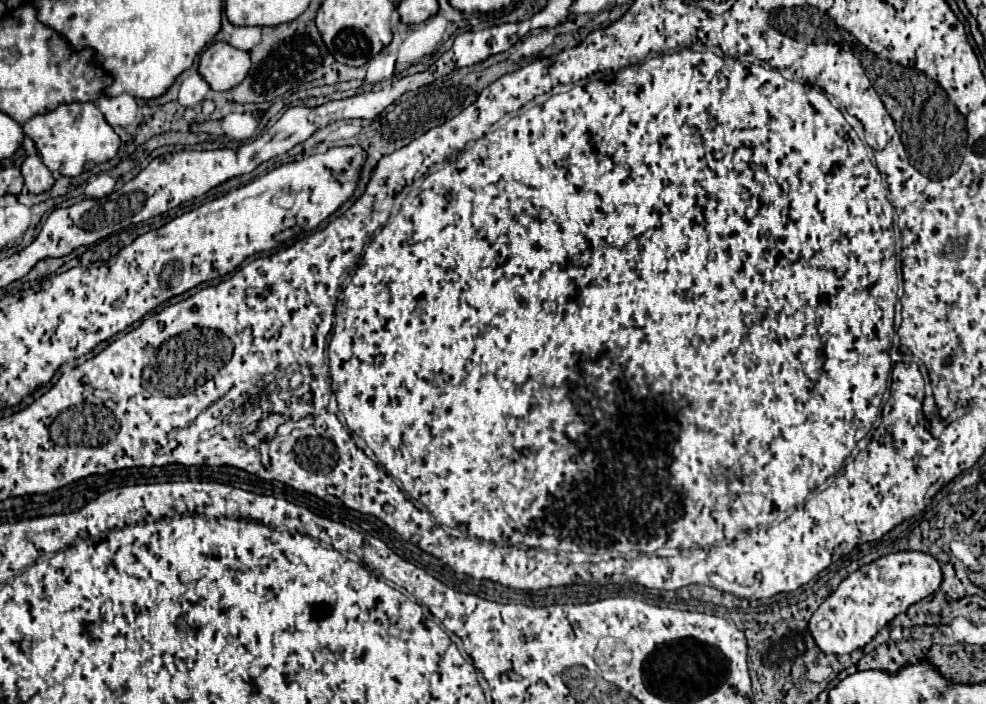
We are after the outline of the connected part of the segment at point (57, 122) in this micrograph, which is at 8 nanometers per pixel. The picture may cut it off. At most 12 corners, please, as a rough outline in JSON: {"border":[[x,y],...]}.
{"border":[[94,103],[36,115],[24,133],[50,171],[78,177],[120,137]]}

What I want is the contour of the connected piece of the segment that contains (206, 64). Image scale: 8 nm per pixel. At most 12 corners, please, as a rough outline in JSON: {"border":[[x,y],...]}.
{"border":[[212,43],[200,75],[214,91],[228,91],[250,71],[248,51]]}

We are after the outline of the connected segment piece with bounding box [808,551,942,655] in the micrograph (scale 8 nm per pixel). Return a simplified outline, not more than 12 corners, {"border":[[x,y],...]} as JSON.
{"border":[[920,551],[850,573],[808,621],[824,653],[852,653],[942,583]]}

